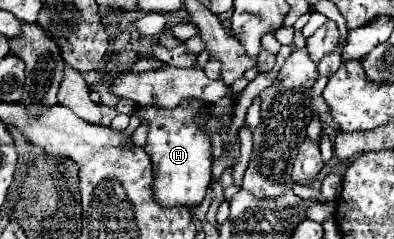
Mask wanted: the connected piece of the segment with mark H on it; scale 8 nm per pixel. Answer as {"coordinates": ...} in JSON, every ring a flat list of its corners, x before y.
{"coordinates":[[188,101,182,103,180,107,172,109,172,111,160,111,156,113,154,109,144,109,144,121,150,123,150,133,148,133,148,141,146,141,146,153,152,159,152,189,154,189,154,201,164,207,164,209,172,209,172,207,194,207,200,205,206,189,212,181,212,151,210,151,210,139,200,131,200,127,192,121,192,117,196,115,196,111,200,111,202,107,206,107,204,101]]}

